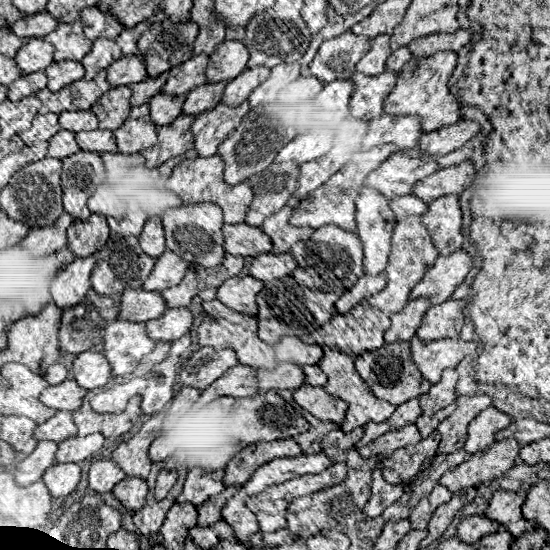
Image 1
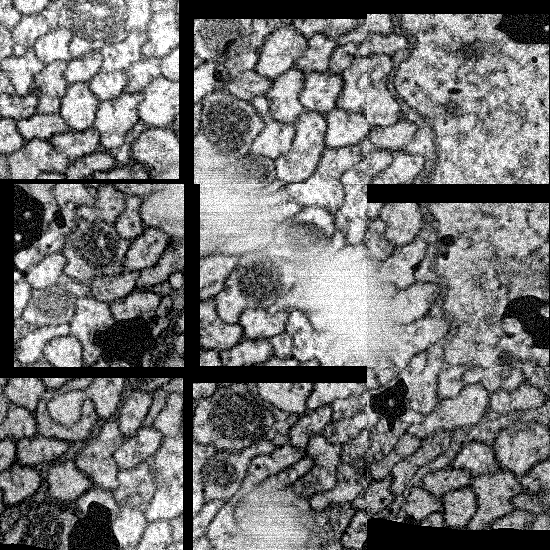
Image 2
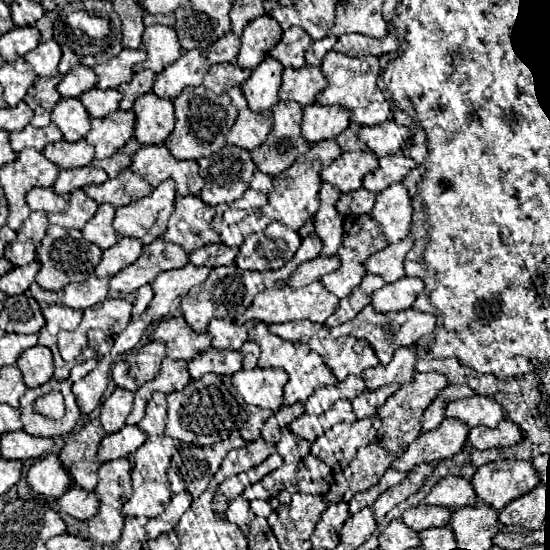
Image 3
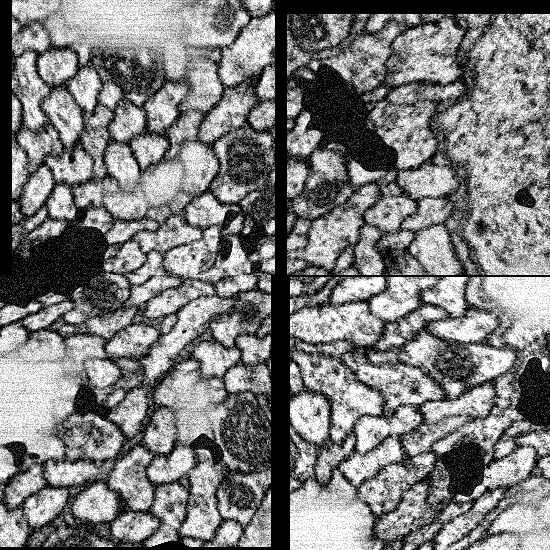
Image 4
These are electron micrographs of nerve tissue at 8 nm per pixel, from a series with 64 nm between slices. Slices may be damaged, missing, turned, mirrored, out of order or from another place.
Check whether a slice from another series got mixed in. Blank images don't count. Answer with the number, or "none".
none

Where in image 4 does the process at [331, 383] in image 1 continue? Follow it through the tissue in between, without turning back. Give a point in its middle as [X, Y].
[330, 377]

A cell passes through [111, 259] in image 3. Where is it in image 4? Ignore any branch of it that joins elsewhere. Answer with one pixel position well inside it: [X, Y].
[141, 294]

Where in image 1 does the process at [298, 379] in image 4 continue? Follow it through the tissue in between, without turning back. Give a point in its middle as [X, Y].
[316, 377]

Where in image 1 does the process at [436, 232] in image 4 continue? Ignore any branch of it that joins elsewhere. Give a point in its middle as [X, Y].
[443, 219]

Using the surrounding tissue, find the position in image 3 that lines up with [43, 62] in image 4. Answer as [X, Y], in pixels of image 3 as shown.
[6, 37]

